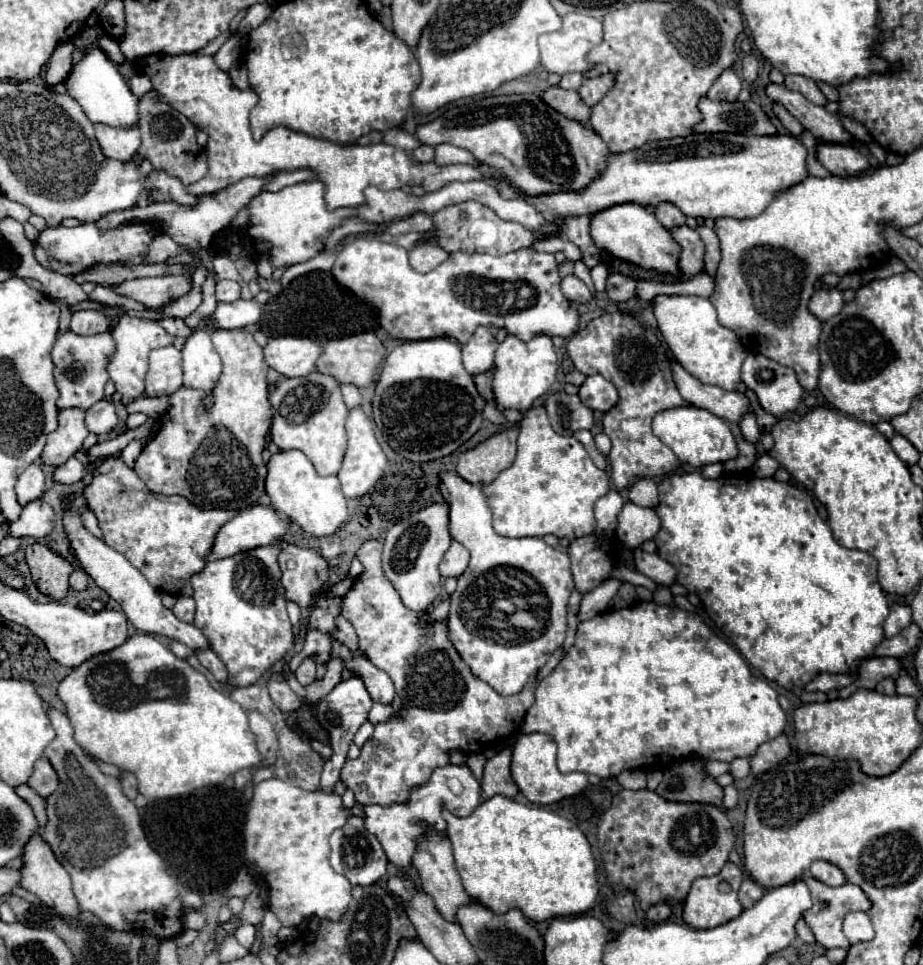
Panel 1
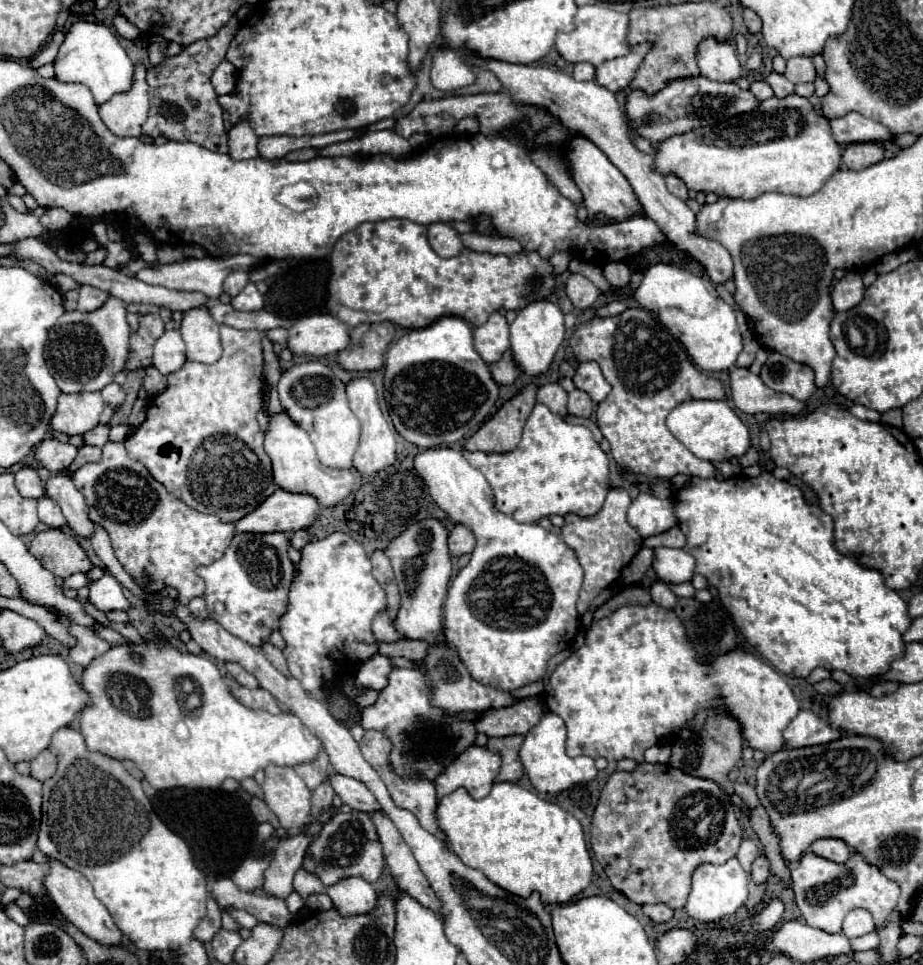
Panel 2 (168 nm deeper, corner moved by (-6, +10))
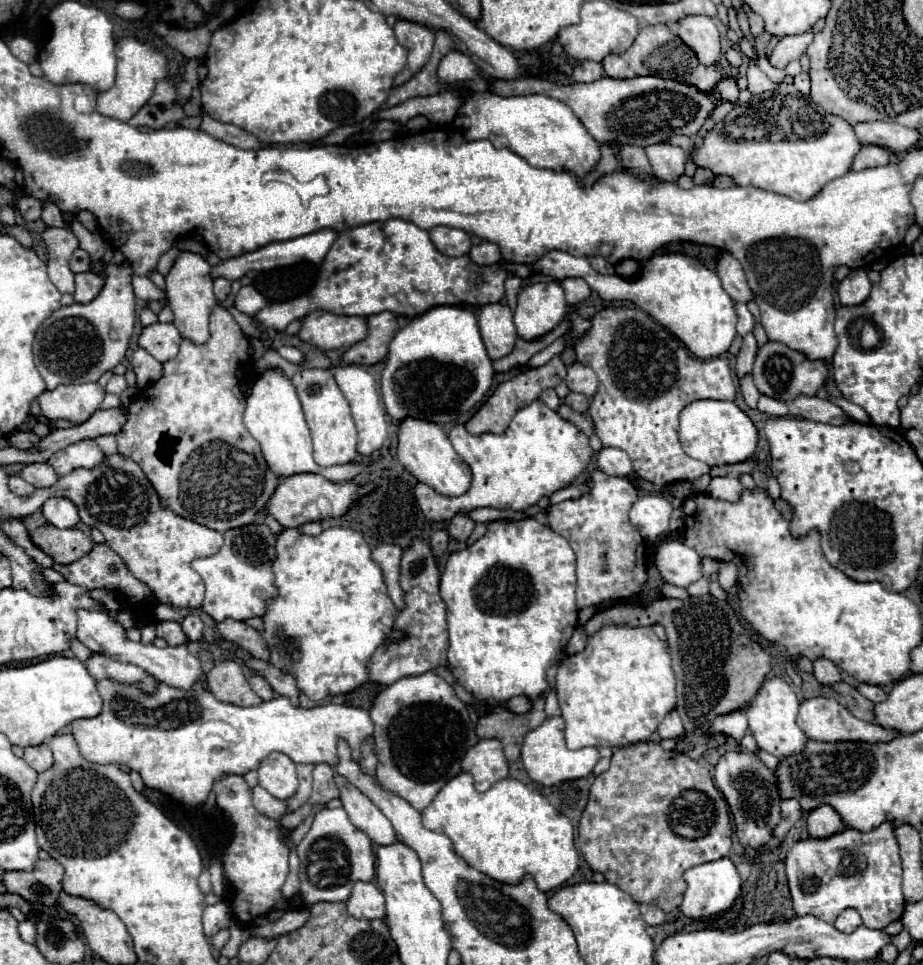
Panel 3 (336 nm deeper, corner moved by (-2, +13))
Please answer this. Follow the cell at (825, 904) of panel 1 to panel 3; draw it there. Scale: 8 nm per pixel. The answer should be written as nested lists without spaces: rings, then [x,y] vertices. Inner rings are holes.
[[[887,820],[871,832],[845,828],[823,840],[799,840],[785,858],[795,914],[811,914],[833,924],[845,908],[855,908],[867,928],[885,928],[899,920],[905,910],[905,898],[901,892],[899,844],[893,828],[893,822]]]

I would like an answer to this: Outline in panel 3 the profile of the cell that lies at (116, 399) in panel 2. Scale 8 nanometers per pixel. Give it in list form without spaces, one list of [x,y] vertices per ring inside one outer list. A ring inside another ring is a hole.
[[[113,374],[113,378],[105,386],[105,390],[107,392],[113,392],[113,394],[121,394],[121,392],[125,392],[125,388],[127,388],[125,376],[117,376],[117,374]]]

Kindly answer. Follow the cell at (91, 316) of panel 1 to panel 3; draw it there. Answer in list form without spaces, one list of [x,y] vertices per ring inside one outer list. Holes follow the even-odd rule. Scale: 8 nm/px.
[[[79,272],[75,274],[75,284],[77,284],[77,290],[75,290],[75,302],[91,302],[103,288],[105,284],[105,278],[101,274],[95,274],[95,272]]]

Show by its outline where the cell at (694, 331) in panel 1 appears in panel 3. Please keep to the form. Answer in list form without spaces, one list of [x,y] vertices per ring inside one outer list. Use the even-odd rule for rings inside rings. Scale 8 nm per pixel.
[[[559,250],[541,256],[533,264],[533,270],[543,276],[551,276],[555,280],[579,276],[591,286],[591,290],[599,292],[599,296],[607,302],[631,300],[643,312],[647,312],[659,324],[663,324],[669,332],[673,332],[697,358],[713,358],[725,354],[733,338],[737,336],[735,332],[737,312],[731,296],[723,290],[719,276],[693,256],[685,254],[653,256],[643,264],[641,272],[629,280],[619,276],[603,276],[595,272],[585,258],[577,258]]]

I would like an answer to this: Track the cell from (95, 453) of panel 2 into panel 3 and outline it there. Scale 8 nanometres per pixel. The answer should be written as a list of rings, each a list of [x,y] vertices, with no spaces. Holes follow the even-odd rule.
[[[79,440],[59,452],[55,452],[47,464],[55,470],[57,476],[65,476],[75,468],[97,468],[105,460],[103,450],[95,440]]]

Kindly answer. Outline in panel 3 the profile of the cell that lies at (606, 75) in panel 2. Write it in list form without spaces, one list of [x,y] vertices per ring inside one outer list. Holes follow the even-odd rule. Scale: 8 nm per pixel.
[[[653,24],[653,26],[643,26],[633,42],[633,46],[625,54],[609,54],[603,58],[603,70],[611,78],[635,78],[635,76],[649,76],[657,74],[661,78],[669,80],[679,80],[683,84],[691,84],[699,88],[699,92],[713,92],[719,80],[729,78],[729,74],[719,66],[719,64],[699,64],[695,52],[691,48],[683,48],[683,40],[665,26],[665,24]]]

